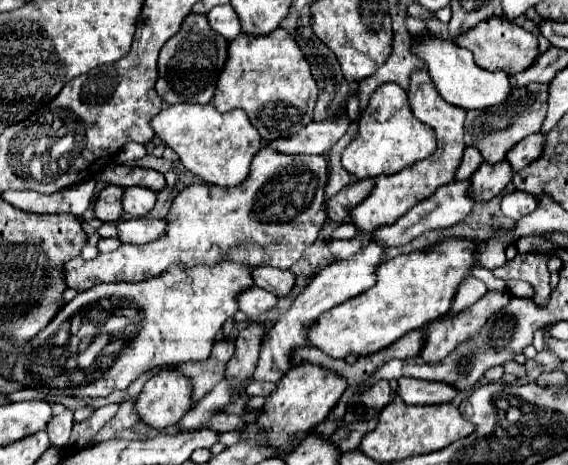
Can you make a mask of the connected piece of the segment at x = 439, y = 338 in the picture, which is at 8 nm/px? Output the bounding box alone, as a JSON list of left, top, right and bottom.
[421,290,511,364]

